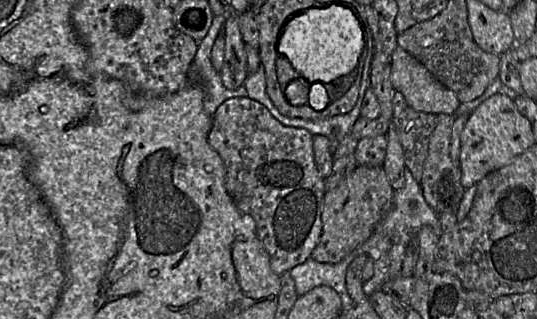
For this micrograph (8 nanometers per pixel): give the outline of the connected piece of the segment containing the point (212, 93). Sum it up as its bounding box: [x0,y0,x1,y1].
[187,16,247,116]

